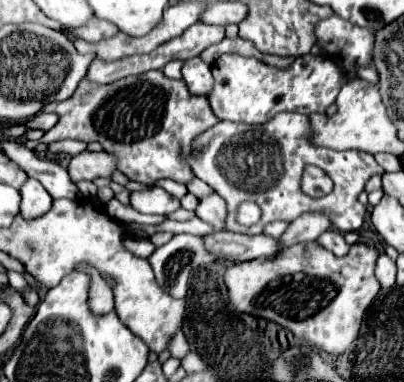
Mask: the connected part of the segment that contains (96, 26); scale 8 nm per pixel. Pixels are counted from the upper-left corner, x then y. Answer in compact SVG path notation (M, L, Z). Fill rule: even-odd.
M93 18L87 26L83 26L83 30L73 30L77 36L85 38L87 42L99 42L99 40L105 40L105 38L111 38L119 32L119 28L111 22L105 22L105 20L99 20L99 18Z

